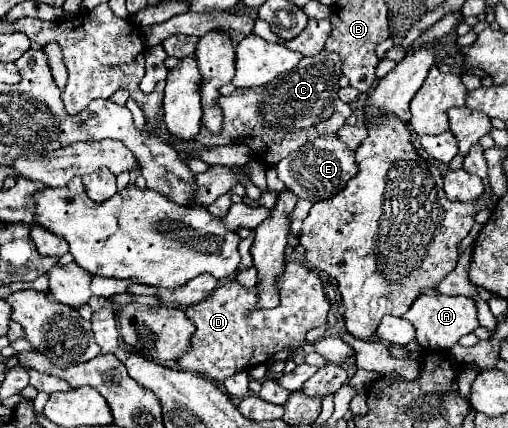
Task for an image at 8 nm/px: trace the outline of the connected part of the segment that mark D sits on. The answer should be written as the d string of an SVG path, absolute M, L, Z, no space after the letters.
M288 262L278 282L280 306L274 310L254 310L246 314L258 300L254 294L256 288L244 288L236 280L222 284L210 298L186 308L186 316L196 326L196 334L192 338L192 350L178 360L180 368L194 368L194 372L214 382L224 382L240 370L264 364L280 350L290 350L294 356L302 348L306 332L326 322L330 302L318 274L298 262Z

